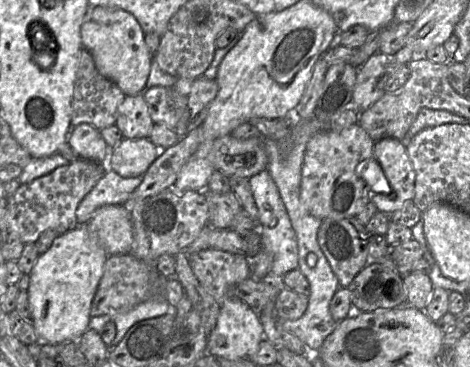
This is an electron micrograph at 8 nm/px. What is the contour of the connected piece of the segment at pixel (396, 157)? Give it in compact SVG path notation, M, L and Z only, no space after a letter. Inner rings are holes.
M383 138L374 143L374 157L381 166L392 192L389 195L370 191L370 200L379 212L389 215L401 209L406 202L412 202L415 193L416 173L402 141L395 138Z

